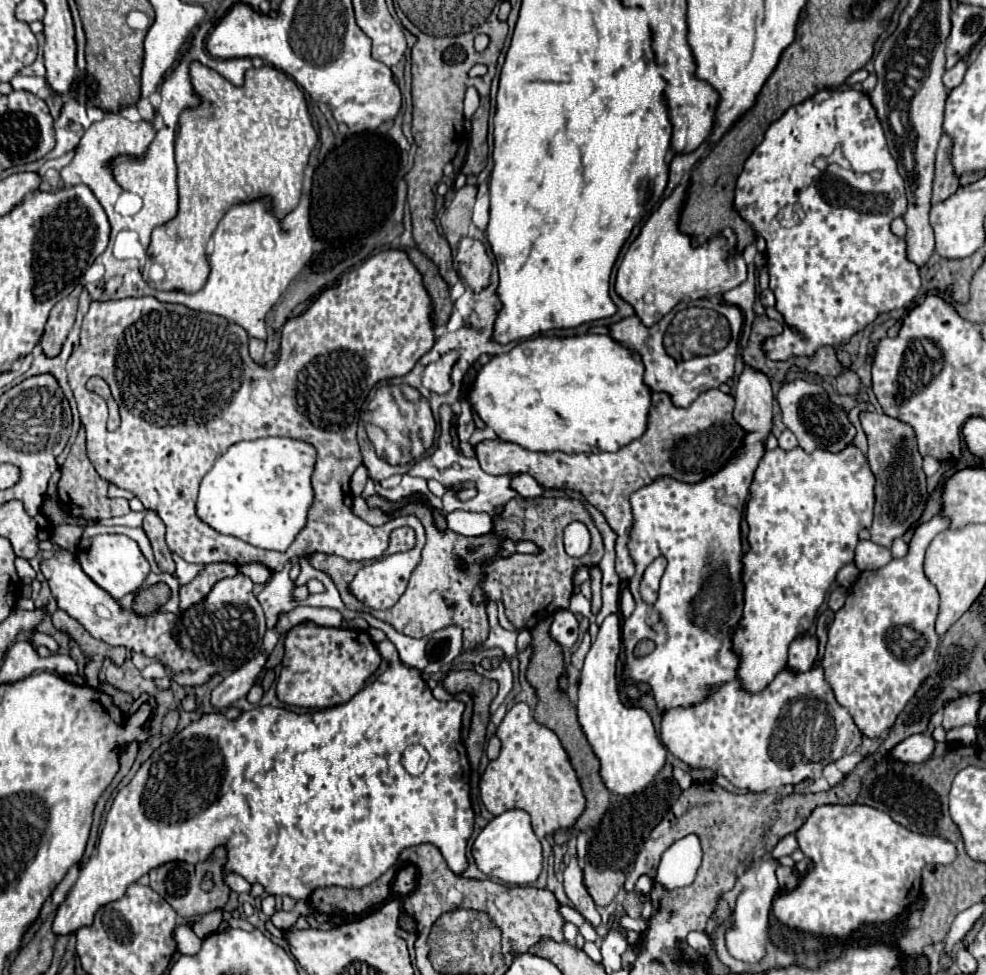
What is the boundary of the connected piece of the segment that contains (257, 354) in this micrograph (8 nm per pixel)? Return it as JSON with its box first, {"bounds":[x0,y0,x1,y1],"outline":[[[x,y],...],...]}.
{"bounds":[250,338,266,362],"outline":[[[252,338],[250,340],[250,356],[254,358],[254,362],[260,362],[262,360],[264,350],[266,350],[266,342],[264,340],[258,340],[258,338]]]}

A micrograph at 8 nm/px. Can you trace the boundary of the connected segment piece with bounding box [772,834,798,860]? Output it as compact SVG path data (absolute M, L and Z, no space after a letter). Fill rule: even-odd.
M786 834L786 836L784 836L784 838L780 838L780 842L774 846L772 856L778 860L780 856L788 856L788 854L792 854L796 848L798 848L796 838L794 838L792 834Z

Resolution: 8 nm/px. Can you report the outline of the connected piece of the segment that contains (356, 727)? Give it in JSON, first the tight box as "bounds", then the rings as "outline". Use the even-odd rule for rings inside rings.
{"bounds":[52,640,474,936],"outline":[[[388,640],[378,642],[376,648],[378,648],[380,656],[388,662],[388,670],[384,674],[380,674],[372,684],[368,684],[362,692],[358,692],[344,706],[334,706],[334,708],[306,712],[306,714],[296,714],[292,710],[274,708],[274,706],[256,706],[248,712],[242,712],[236,720],[228,720],[220,712],[210,712],[210,714],[202,714],[202,718],[198,718],[196,722],[186,726],[182,732],[174,734],[158,750],[154,750],[154,754],[140,766],[140,770],[136,772],[132,782],[116,794],[112,808],[106,816],[100,840],[98,840],[96,858],[90,858],[86,862],[86,866],[80,870],[80,876],[78,876],[74,888],[68,892],[68,898],[58,906],[58,914],[56,914],[52,930],[60,936],[60,934],[70,934],[70,932],[78,930],[80,926],[90,924],[94,918],[94,912],[100,906],[122,898],[126,888],[132,882],[136,882],[142,874],[148,874],[152,868],[158,868],[158,866],[162,866],[166,862],[174,862],[174,860],[188,862],[188,864],[212,860],[212,852],[218,846],[224,846],[226,854],[228,854],[228,860],[224,864],[226,872],[236,872],[250,884],[254,884],[254,882],[262,884],[266,894],[272,894],[272,896],[286,894],[294,900],[306,900],[314,888],[328,888],[328,886],[362,888],[362,886],[374,882],[376,878],[380,878],[390,866],[394,866],[398,860],[398,854],[404,848],[418,846],[424,842],[440,848],[450,870],[456,874],[462,874],[462,870],[466,868],[466,842],[472,836],[472,826],[474,826],[474,812],[472,812],[472,804],[470,804],[470,784],[468,784],[470,782],[470,764],[468,764],[466,748],[462,744],[462,736],[458,730],[462,724],[460,720],[462,720],[464,704],[458,700],[452,700],[452,702],[436,700],[432,696],[432,690],[422,680],[420,672],[398,662],[398,654],[396,654],[396,648],[392,642],[388,642]],[[410,744],[422,744],[430,754],[428,768],[420,776],[410,776],[400,764],[402,752]]]}

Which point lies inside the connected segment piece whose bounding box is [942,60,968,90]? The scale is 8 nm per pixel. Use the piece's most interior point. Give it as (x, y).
(952, 78)

